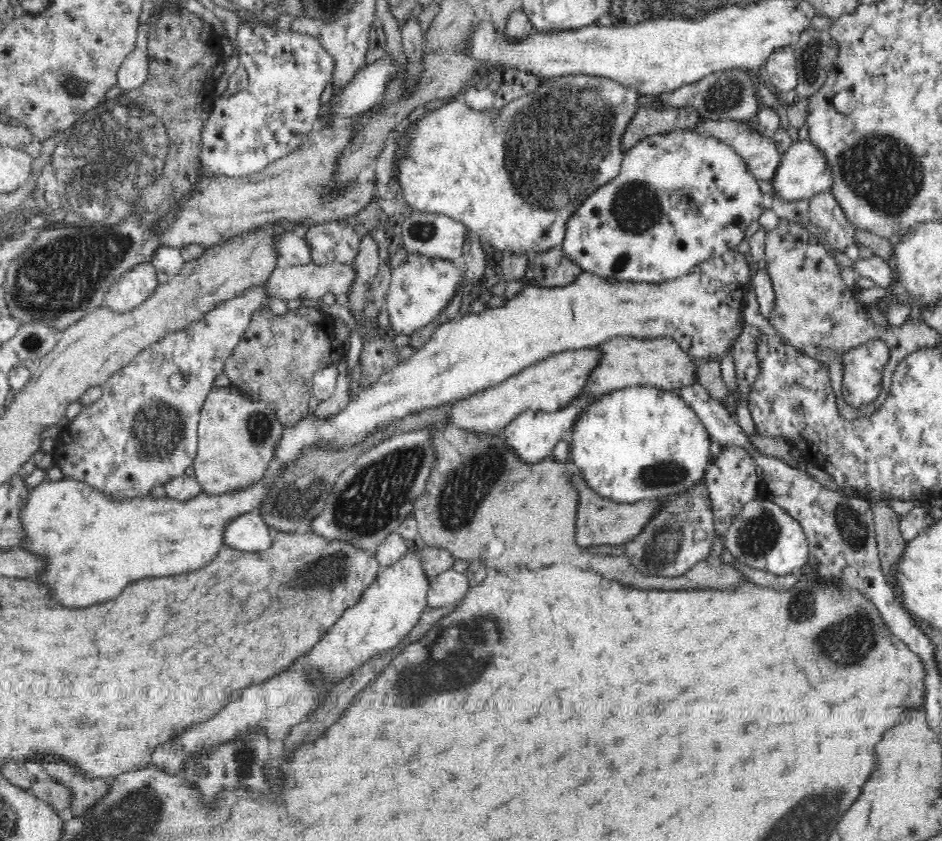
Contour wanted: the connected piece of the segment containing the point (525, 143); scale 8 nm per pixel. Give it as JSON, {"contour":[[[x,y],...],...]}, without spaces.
{"contour":[[[573,74],[559,77],[545,77],[535,90],[509,102],[508,108],[496,111],[480,111],[473,109],[464,102],[450,100],[434,111],[422,114],[418,121],[406,128],[404,135],[397,141],[398,149],[395,151],[393,174],[400,183],[400,196],[410,207],[423,212],[440,212],[449,218],[458,220],[466,226],[471,235],[476,235],[479,241],[488,245],[491,250],[499,254],[513,254],[513,256],[528,256],[544,254],[552,249],[561,247],[567,238],[567,223],[573,218],[576,210],[583,206],[601,186],[614,180],[620,172],[621,162],[625,153],[622,149],[622,136],[628,128],[634,114],[640,106],[640,96],[644,94],[626,86],[616,79],[606,78],[602,75]]]}

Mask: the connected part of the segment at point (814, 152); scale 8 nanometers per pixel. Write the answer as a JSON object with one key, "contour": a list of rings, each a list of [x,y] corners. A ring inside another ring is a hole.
{"contour":[[[811,140],[798,141],[792,144],[782,156],[782,162],[776,170],[776,178],[772,180],[772,187],[776,189],[776,196],[788,202],[810,199],[820,191],[831,190],[834,184],[832,165],[824,151]]]}

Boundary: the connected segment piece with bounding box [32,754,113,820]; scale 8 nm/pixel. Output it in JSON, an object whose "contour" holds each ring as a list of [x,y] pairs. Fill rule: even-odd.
{"contour":[[[38,754],[32,761],[42,766],[62,786],[70,788],[72,802],[67,815],[71,815],[74,820],[88,814],[112,790],[113,778],[88,777],[82,767],[66,761],[63,756]]]}

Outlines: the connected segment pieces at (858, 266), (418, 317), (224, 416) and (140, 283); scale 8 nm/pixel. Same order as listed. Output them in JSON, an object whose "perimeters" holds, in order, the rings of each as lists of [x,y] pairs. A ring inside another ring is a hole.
{"perimeters":[[[[868,254],[854,262],[855,276],[872,279],[875,285],[882,288],[894,288],[900,285],[899,271],[891,260],[883,260],[879,256]]],[[[407,255],[400,266],[392,269],[385,298],[392,330],[395,334],[410,337],[414,331],[431,323],[448,304],[456,287],[464,284],[464,281],[469,278],[468,272],[460,262],[440,260],[424,255]]],[[[233,386],[212,387],[200,411],[197,451],[192,465],[201,492],[224,496],[258,485],[273,466],[283,430],[273,410],[261,400],[244,398]]],[[[150,260],[139,262],[122,274],[105,295],[104,305],[114,311],[127,311],[140,306],[158,288],[158,271]]]]}

